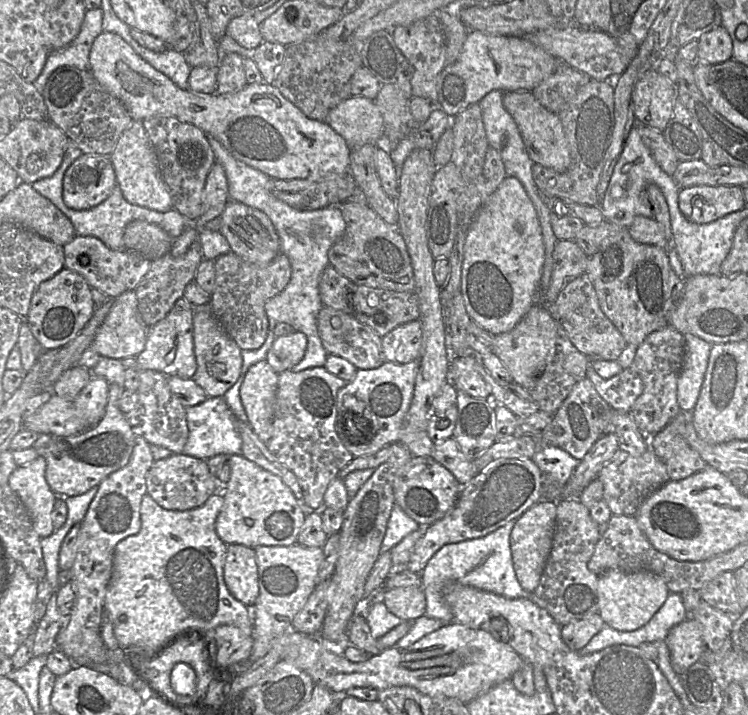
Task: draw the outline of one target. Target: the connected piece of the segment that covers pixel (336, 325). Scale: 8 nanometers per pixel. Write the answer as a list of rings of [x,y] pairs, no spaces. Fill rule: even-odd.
[[[323,305],[317,315],[318,334],[329,354],[345,358],[357,369],[374,369],[386,360],[382,350],[382,337],[369,326],[357,320],[352,313],[342,312]]]

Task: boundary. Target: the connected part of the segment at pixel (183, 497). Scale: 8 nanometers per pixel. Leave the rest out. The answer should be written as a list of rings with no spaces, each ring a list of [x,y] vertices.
[[[172,453],[169,457],[153,462],[146,474],[147,493],[162,508],[185,511],[200,507],[220,488],[218,478],[214,477],[206,460]]]

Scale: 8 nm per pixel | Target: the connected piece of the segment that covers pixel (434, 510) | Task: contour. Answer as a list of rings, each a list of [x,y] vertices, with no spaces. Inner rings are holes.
[[[412,456],[394,481],[396,503],[421,526],[443,518],[455,506],[461,489],[454,475],[431,456]]]

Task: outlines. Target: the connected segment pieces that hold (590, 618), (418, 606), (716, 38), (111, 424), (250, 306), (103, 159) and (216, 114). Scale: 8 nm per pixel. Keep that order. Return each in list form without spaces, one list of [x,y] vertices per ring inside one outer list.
[[[590,614],[563,625],[561,638],[571,650],[579,651],[603,626],[604,621],[599,614]]]
[[[422,587],[383,588],[383,603],[390,612],[404,621],[425,616],[426,597]]]
[[[722,25],[704,34],[698,41],[698,61],[721,64],[732,59],[732,54],[732,39]]]
[[[109,383],[106,411],[96,425],[75,435],[52,437],[44,448],[37,451],[38,456],[46,460],[46,481],[58,497],[84,494],[129,462],[136,435],[118,407],[123,390],[118,384]]]
[[[231,251],[218,257],[214,265],[215,283],[210,296],[212,314],[241,350],[260,348],[268,332],[265,302],[283,291],[290,281],[291,264],[288,257],[279,253],[270,263],[257,265],[242,260]]]
[[[82,154],[66,170],[62,197],[74,210],[86,210],[103,202],[116,186],[116,176],[109,156]]]
[[[102,32],[93,41],[89,62],[94,78],[107,92],[124,104],[133,121],[174,117],[181,122],[195,125],[205,134],[217,139],[233,157],[274,179],[323,179],[332,174],[348,172],[352,150],[344,138],[326,122],[304,115],[274,84],[246,84],[240,91],[230,94],[204,94],[181,89],[142,59],[120,36],[111,32]]]

